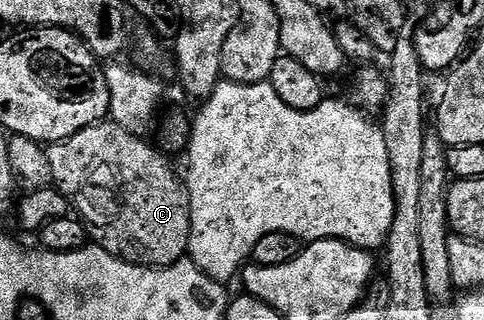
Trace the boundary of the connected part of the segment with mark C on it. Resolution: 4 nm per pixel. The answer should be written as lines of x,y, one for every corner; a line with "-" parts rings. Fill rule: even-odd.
106,119
99,125
79,131
71,139
52,142
47,152
53,185
71,202
80,220
85,222
92,244
129,262
130,265
166,269
167,266
182,260
189,252
189,191
179,173
177,177
172,163
167,159
169,157
160,148
152,145
152,149
145,139
144,136
127,131

